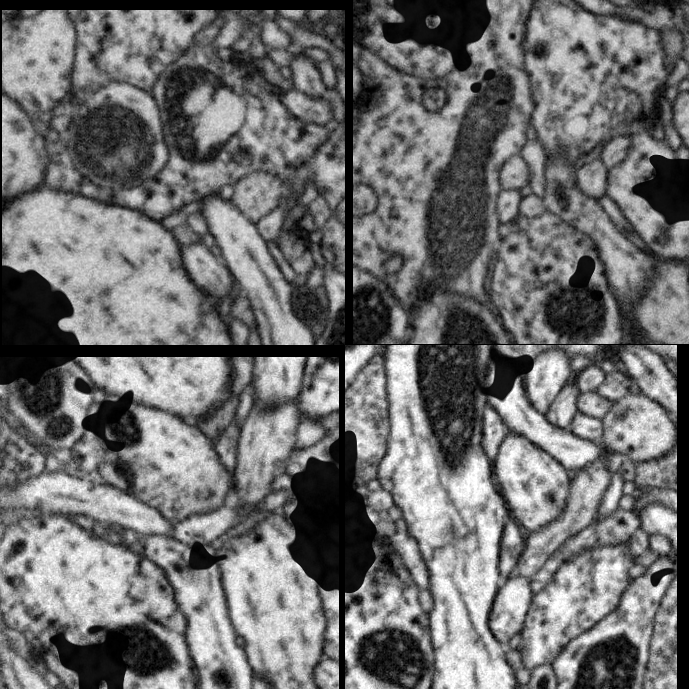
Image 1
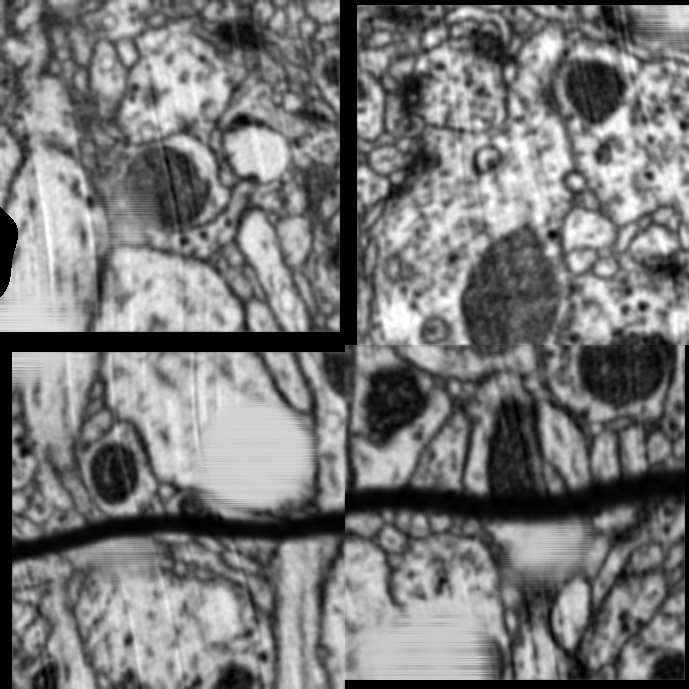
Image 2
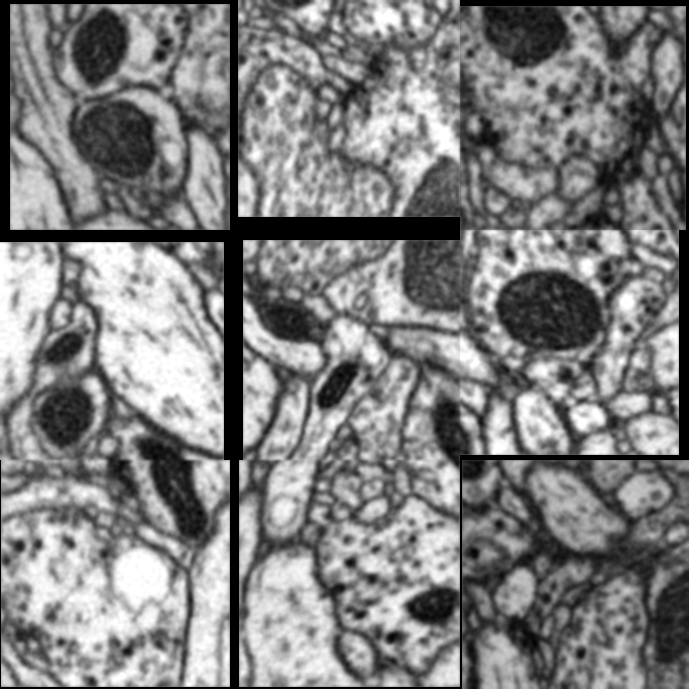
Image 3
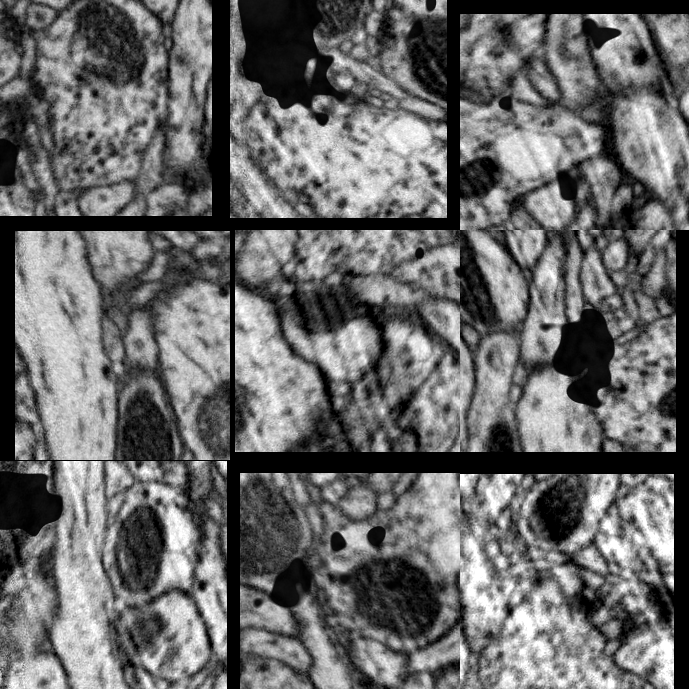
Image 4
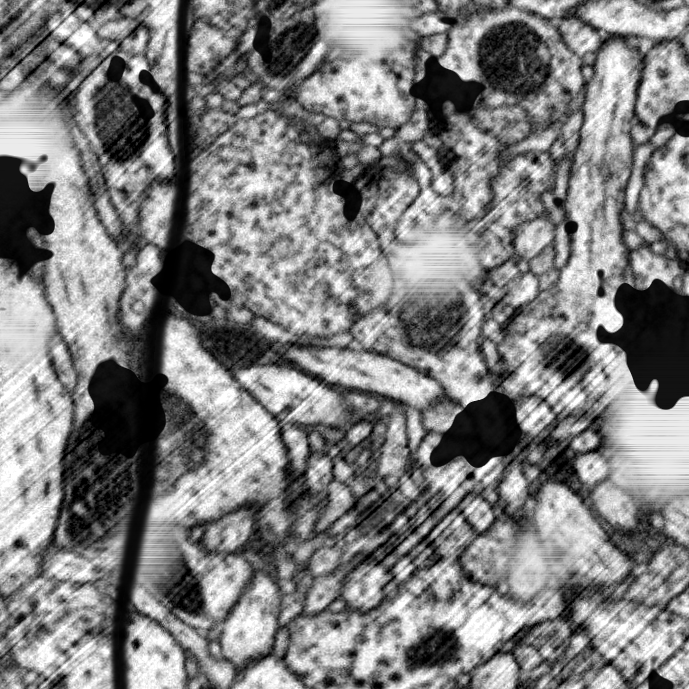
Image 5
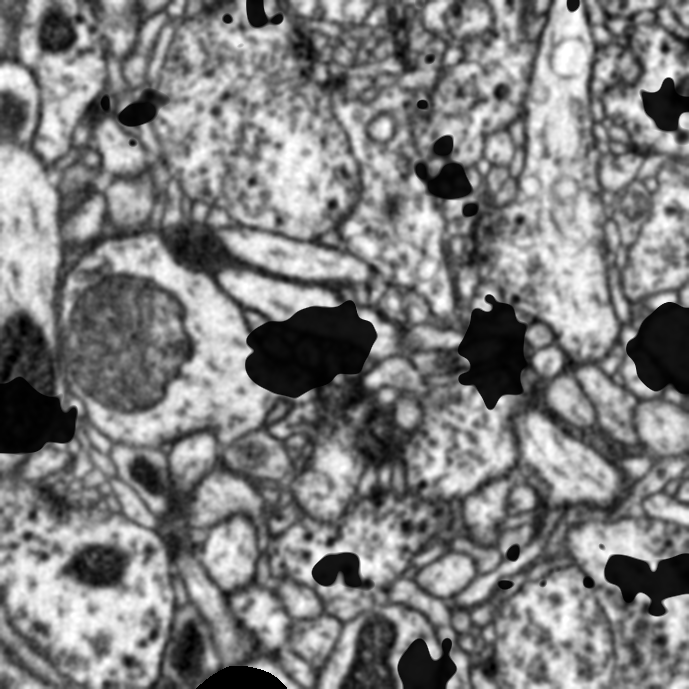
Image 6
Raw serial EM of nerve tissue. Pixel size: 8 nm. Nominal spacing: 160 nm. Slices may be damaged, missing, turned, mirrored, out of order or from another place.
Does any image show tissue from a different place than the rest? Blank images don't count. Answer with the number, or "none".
none

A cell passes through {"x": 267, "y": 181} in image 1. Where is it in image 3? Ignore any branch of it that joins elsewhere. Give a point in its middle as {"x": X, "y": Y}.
{"x": 242, "y": 189}

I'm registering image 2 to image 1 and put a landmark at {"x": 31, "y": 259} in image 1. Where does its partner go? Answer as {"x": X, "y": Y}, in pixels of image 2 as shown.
{"x": 84, "y": 313}

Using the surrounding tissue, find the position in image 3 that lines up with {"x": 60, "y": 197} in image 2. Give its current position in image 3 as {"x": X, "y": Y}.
{"x": 14, "y": 149}

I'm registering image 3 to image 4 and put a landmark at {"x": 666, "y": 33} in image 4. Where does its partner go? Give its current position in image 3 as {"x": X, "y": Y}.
{"x": 596, "y": 446}

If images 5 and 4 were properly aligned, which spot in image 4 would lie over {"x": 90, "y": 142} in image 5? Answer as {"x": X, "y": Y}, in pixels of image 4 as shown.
{"x": 115, "y": 584}

